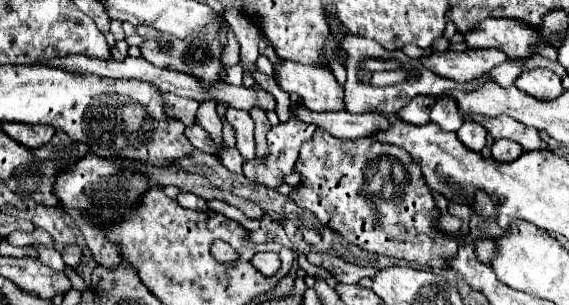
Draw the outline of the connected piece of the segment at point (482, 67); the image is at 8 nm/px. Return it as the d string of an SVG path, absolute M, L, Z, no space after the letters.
M470 48L466 52L430 52L428 56L422 56L420 62L428 70L434 70L434 74L442 78L450 78L454 82L472 82L488 74L494 66L506 62L506 54L494 48Z

